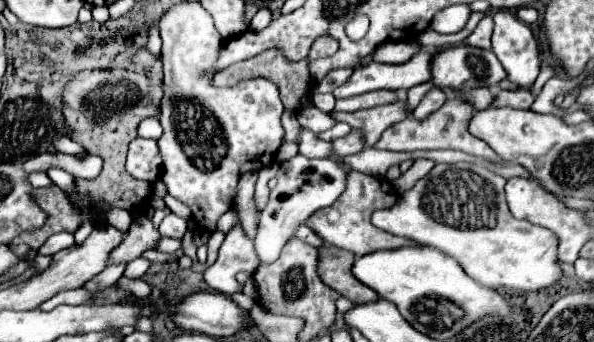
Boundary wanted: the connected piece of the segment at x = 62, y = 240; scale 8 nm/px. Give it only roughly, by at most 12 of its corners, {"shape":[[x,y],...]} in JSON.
{"shape":[[74,234],[50,236],[38,252],[56,254],[74,244]]}

